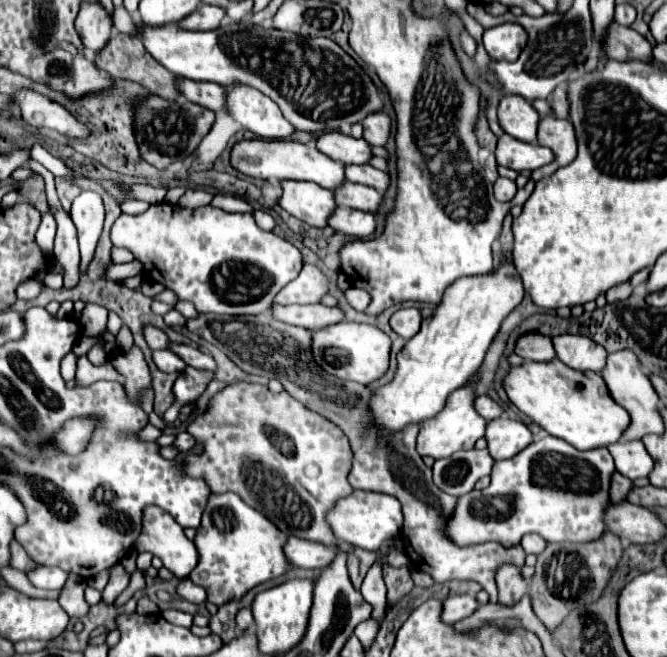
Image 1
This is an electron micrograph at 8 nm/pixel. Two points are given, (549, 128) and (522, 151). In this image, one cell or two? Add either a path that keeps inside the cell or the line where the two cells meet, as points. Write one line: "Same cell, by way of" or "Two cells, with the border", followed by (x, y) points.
Two cells, with the border (532, 171), (543, 168), (555, 160), (554, 152), (550, 148), (540, 146), (537, 143)

